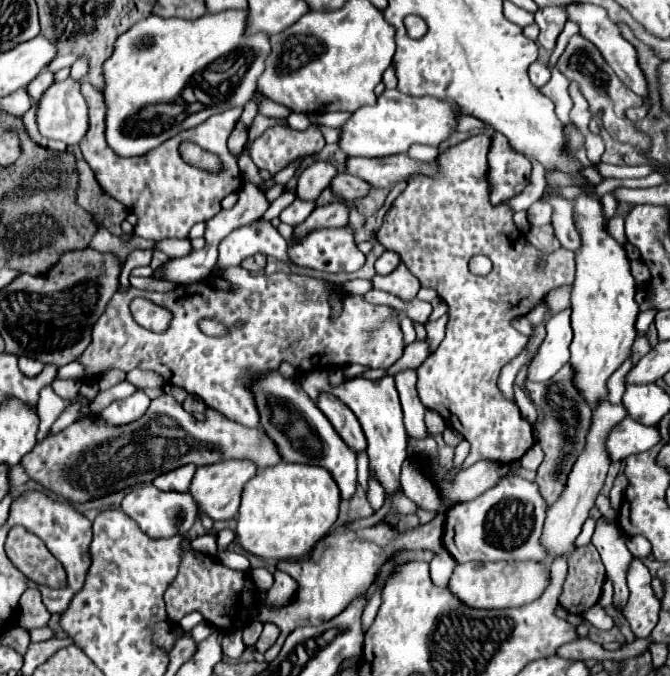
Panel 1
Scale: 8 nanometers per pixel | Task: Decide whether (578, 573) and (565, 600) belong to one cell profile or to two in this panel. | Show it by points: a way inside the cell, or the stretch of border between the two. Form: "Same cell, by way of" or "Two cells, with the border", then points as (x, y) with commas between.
Same cell, by way of (576, 587)

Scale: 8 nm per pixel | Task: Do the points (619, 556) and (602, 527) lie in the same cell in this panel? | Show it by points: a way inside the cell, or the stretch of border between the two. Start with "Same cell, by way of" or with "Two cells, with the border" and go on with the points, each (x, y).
Same cell, by way of (608, 546)

